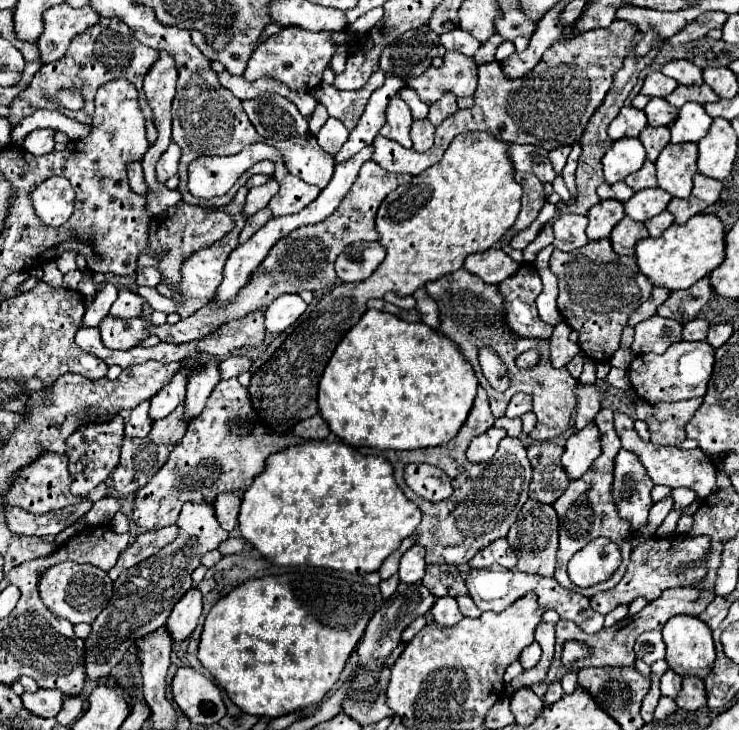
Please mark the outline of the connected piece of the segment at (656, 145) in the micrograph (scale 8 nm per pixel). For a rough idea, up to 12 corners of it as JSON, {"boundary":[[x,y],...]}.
{"boundary":[[646,126],[640,142],[646,156],[656,162],[670,142],[668,128]]}

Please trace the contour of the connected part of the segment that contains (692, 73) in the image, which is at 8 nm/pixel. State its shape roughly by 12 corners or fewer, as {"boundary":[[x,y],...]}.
{"boundary":[[672,60],[660,72],[678,84],[704,84],[702,70],[688,60]]}

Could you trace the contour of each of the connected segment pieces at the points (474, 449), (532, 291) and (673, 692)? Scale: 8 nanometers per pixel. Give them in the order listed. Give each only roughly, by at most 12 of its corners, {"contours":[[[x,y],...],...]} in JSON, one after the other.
{"contours":[[[488,428],[466,452],[474,464],[490,460],[506,430]],[[532,264],[500,286],[504,324],[518,338],[550,338],[536,296],[542,282]],[[674,670],[660,680],[662,696],[676,698],[682,676]]]}

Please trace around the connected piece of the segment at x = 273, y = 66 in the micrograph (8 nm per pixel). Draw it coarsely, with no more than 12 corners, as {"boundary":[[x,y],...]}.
{"boundary":[[286,26],[256,48],[244,78],[310,92],[334,54],[328,32]]}

